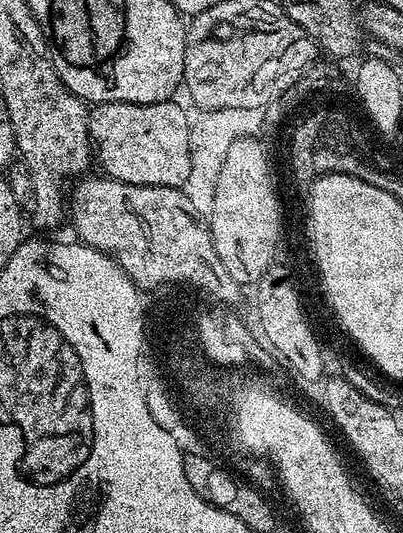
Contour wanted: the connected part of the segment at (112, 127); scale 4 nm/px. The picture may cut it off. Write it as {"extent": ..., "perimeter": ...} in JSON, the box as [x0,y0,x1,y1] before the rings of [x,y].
{"extent":[89,101,190,188],"perimeter":[[[175,101],[96,103],[89,111],[97,163],[110,178],[133,185],[182,188],[190,171],[190,121]]]}

